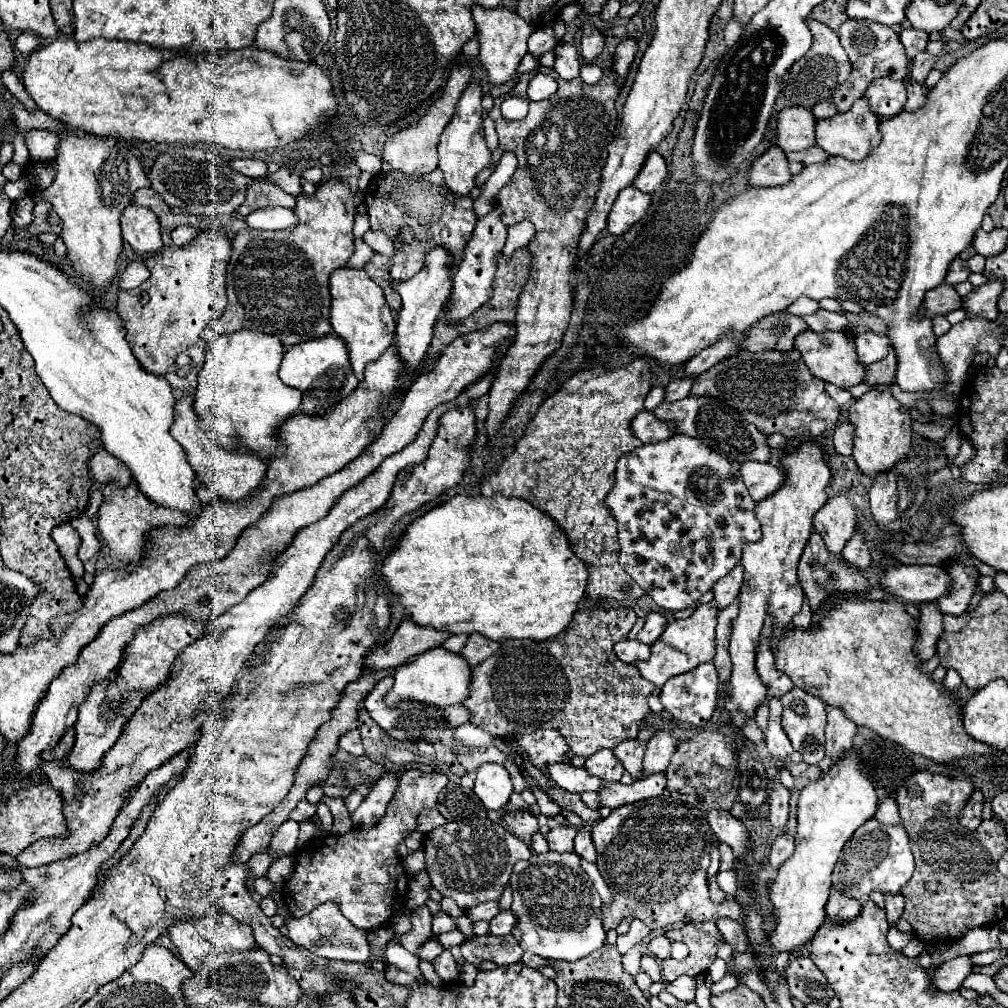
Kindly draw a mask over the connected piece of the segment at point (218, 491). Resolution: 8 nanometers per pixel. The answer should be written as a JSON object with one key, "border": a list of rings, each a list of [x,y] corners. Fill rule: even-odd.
{"border":[[[185,393],[185,397],[177,401],[177,413],[175,413],[175,423],[171,427],[171,435],[185,449],[189,463],[193,465],[197,477],[207,485],[207,489],[223,501],[239,503],[243,497],[247,497],[257,487],[257,483],[265,479],[267,463],[263,459],[257,459],[255,455],[229,453],[223,447],[219,447],[211,439],[211,433],[197,427],[197,413],[193,411],[191,403],[193,403],[193,393]]]}

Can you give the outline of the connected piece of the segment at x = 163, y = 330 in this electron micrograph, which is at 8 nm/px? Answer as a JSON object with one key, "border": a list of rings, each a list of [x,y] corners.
{"border":[[[211,227],[207,231],[201,231],[185,247],[171,247],[167,251],[157,253],[155,257],[143,259],[143,263],[151,271],[149,279],[145,283],[141,283],[137,289],[119,291],[117,313],[127,329],[127,339],[133,345],[133,353],[145,371],[165,377],[167,369],[175,363],[175,357],[179,353],[187,353],[189,347],[197,345],[205,327],[215,317],[223,315],[223,311],[227,307],[225,279],[227,279],[227,261],[229,261],[229,253],[231,253],[229,249],[231,249],[231,243],[229,243],[225,231],[219,227]]]}

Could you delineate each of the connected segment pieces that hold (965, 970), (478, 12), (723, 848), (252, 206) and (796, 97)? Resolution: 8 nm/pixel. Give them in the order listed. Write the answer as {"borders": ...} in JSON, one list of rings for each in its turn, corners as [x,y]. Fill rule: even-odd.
{"borders":[[[[957,955],[951,961],[943,961],[933,971],[933,983],[939,991],[957,991],[963,983],[963,979],[971,973],[973,963],[971,955]]],[[[473,5],[473,19],[477,25],[477,39],[479,39],[479,61],[487,71],[487,79],[491,85],[505,85],[517,77],[517,67],[527,53],[527,39],[535,31],[533,25],[523,21],[515,11],[507,7],[497,9],[483,9]]],[[[719,843],[719,853],[721,853],[721,869],[733,869],[733,849],[729,849],[729,845]]],[[[261,177],[261,179],[249,181],[245,201],[239,205],[237,213],[241,217],[247,217],[251,211],[261,209],[261,207],[269,207],[269,205],[281,205],[281,207],[294,209],[295,197],[285,193],[281,187],[271,183],[267,177]]],[[[809,19],[809,29],[813,35],[813,45],[809,49],[809,53],[805,57],[801,57],[785,75],[783,79],[783,95],[793,103],[793,105],[801,105],[811,109],[815,103],[819,101],[827,101],[833,97],[833,89],[837,89],[837,85],[843,85],[851,73],[851,61],[837,37],[837,33],[833,29],[829,29],[827,25]]]]}

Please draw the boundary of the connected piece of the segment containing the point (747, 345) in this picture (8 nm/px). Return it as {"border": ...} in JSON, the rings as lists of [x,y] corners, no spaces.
{"border":[[[787,313],[767,315],[749,329],[747,341],[741,345],[741,351],[791,351],[795,347],[795,337],[805,333],[807,329],[809,327],[801,317],[793,317]]]}

